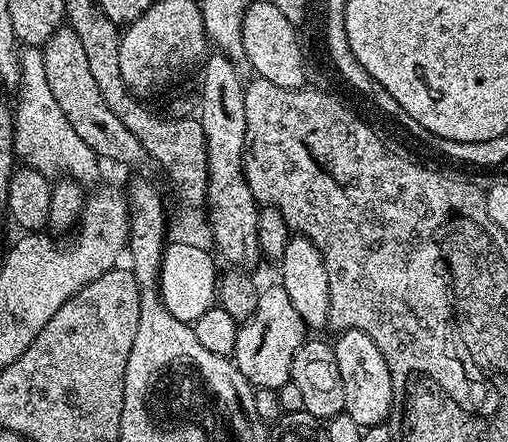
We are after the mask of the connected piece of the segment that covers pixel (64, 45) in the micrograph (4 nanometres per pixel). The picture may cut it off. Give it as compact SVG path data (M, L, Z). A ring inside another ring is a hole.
M69 28L56 31L45 46L41 47L40 57L44 60L44 72L48 76L48 88L52 88L52 96L56 96L56 104L60 104L60 112L76 128L76 136L92 148L92 152L99 159L111 158L122 166L134 166L138 161L143 161L144 153L140 140L116 120L116 115L110 111L108 104L104 104L104 96L100 96L100 87L92 72L88 69L88 56L80 45L80 36Z

